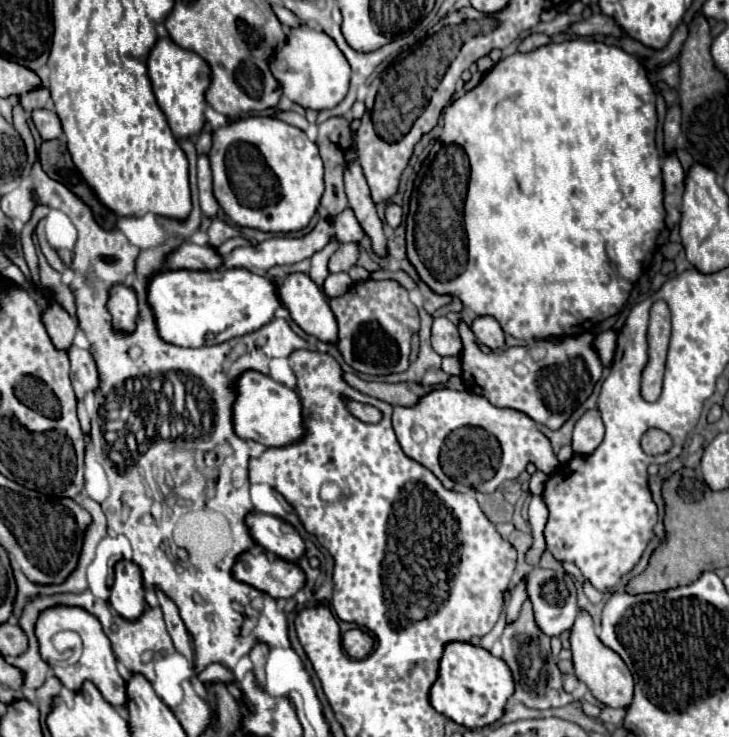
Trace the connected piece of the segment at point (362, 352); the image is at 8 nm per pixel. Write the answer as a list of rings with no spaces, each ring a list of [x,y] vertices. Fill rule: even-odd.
[[[365,280],[353,284],[343,296],[329,300],[335,314],[339,334],[335,348],[355,372],[385,376],[405,372],[409,366],[409,342],[419,330],[417,308],[409,300],[409,292],[395,280]]]

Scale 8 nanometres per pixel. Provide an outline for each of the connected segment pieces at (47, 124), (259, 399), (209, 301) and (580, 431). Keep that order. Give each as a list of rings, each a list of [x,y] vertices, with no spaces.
[[[41,108],[37,112],[31,112],[31,118],[33,118],[35,128],[39,130],[39,134],[41,134],[43,140],[53,140],[53,138],[59,138],[63,134],[61,122],[59,122],[59,118],[57,118],[55,112]]]
[[[245,370],[233,382],[235,400],[231,406],[233,430],[243,440],[255,440],[265,446],[285,446],[301,440],[303,436],[303,420],[301,420],[301,402],[295,390],[275,382],[273,378]]]
[[[235,268],[235,270],[209,270],[209,272],[197,272],[197,270],[155,272],[151,274],[147,284],[147,304],[153,310],[155,326],[159,330],[159,336],[165,342],[199,348],[207,344],[219,344],[235,336],[243,336],[259,330],[275,316],[275,310],[279,308],[281,302],[275,284],[271,284],[265,276],[259,276],[245,268]]]
[[[587,410],[573,430],[573,452],[585,456],[585,452],[593,452],[597,444],[601,444],[605,436],[605,424],[597,410]]]

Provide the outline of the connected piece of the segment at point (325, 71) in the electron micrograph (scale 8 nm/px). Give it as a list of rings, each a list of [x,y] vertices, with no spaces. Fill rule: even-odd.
[[[301,24],[289,30],[285,44],[281,44],[281,48],[269,56],[269,68],[275,80],[281,84],[283,96],[303,106],[305,110],[331,110],[345,98],[349,88],[351,68],[347,58],[329,34],[315,30],[309,24]]]

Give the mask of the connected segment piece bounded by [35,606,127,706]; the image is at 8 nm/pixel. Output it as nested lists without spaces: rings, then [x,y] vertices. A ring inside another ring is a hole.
[[[73,606],[45,608],[45,612],[41,612],[39,618],[37,618],[37,622],[35,622],[35,636],[37,636],[37,642],[39,642],[39,654],[43,656],[45,662],[51,664],[55,676],[61,680],[63,686],[67,686],[69,690],[77,692],[81,688],[81,684],[85,680],[89,680],[89,682],[93,682],[97,686],[97,690],[103,694],[103,698],[109,704],[113,704],[113,706],[123,706],[125,704],[125,700],[127,700],[125,680],[117,672],[115,656],[113,656],[109,638],[101,630],[101,622],[95,616],[89,616],[89,612],[85,612],[85,608],[73,608]],[[59,630],[75,630],[81,636],[81,640],[83,640],[83,654],[81,654],[81,658],[79,658],[77,664],[71,664],[71,666],[55,666],[55,662],[59,662],[61,656],[53,650],[51,636],[57,634]]]

